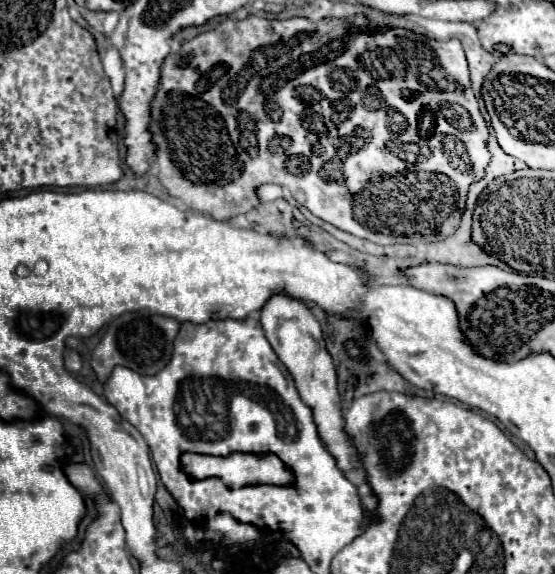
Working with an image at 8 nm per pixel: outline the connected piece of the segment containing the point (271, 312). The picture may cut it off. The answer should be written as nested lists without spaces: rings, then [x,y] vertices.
[[[273,295],[261,309],[261,327],[265,331],[267,341],[271,343],[273,351],[279,355],[281,363],[289,369],[295,379],[295,387],[303,399],[313,409],[313,417],[319,429],[321,439],[325,441],[331,455],[337,459],[341,471],[347,479],[357,485],[359,495],[363,499],[363,509],[375,509],[377,499],[367,487],[365,473],[359,467],[359,453],[349,445],[349,437],[343,431],[343,417],[341,417],[341,399],[337,391],[337,375],[331,361],[331,355],[325,349],[325,341],[321,335],[321,327],[301,299],[291,299],[289,295]]]

